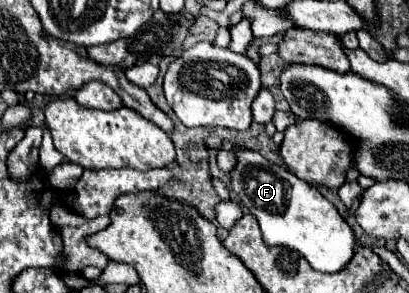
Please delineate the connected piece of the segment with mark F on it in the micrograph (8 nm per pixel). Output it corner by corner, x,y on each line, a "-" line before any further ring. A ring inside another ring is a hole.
237,151
237,167
231,171
231,187
259,221
267,245
283,245
299,251
313,269
321,273
337,273
355,253
353,229
317,189
299,181
287,169
267,161
257,151

